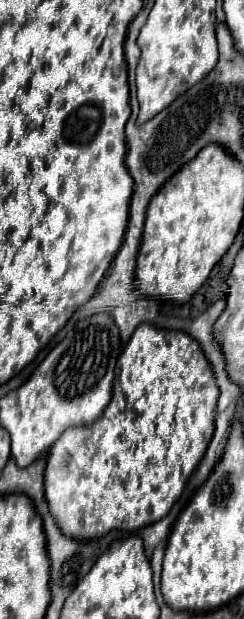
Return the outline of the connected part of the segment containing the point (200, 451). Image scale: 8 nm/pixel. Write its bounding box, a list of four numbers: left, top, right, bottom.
[44,323,218,539]

